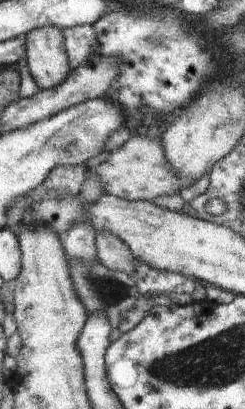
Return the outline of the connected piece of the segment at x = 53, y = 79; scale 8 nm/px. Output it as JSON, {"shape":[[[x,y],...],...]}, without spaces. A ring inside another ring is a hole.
{"shape":[[[56,26],[36,28],[23,35],[26,64],[41,90],[56,88],[68,76],[70,65],[63,31]]]}

